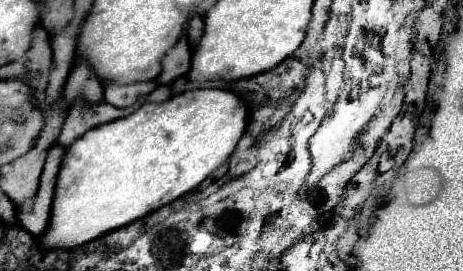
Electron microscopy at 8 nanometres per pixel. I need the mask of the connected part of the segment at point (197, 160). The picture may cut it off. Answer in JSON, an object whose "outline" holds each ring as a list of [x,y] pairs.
{"outline":[[[195,89],[173,95],[163,103],[145,103],[129,117],[111,121],[111,125],[101,125],[99,129],[85,133],[83,139],[79,139],[79,143],[75,143],[63,155],[49,227],[45,235],[39,237],[41,245],[49,249],[83,245],[103,233],[125,227],[131,221],[141,219],[197,189],[209,175],[227,163],[235,151],[245,131],[247,105],[249,101],[233,91]]]}

